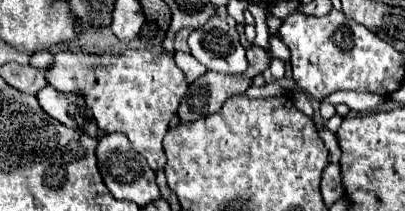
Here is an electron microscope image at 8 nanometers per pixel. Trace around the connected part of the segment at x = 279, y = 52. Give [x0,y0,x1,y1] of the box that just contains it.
[269,36,289,62]

